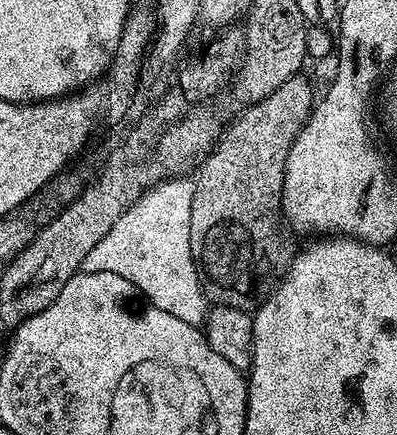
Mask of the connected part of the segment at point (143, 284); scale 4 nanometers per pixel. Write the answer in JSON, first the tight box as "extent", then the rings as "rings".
{"extent":[82,177,208,328],"rings":[[[170,177],[167,180],[167,183],[162,183],[151,191],[143,190],[139,194],[137,201],[124,213],[124,217],[120,217],[120,221],[116,221],[116,225],[112,225],[112,229],[108,229],[108,233],[104,233],[100,241],[96,241],[92,253],[84,257],[82,271],[116,273],[116,277],[132,281],[138,294],[146,302],[156,305],[156,309],[164,309],[164,313],[172,313],[172,317],[180,317],[180,321],[188,321],[188,325],[197,328],[206,322],[208,296],[202,289],[202,277],[190,248],[194,180],[190,177]]]}

